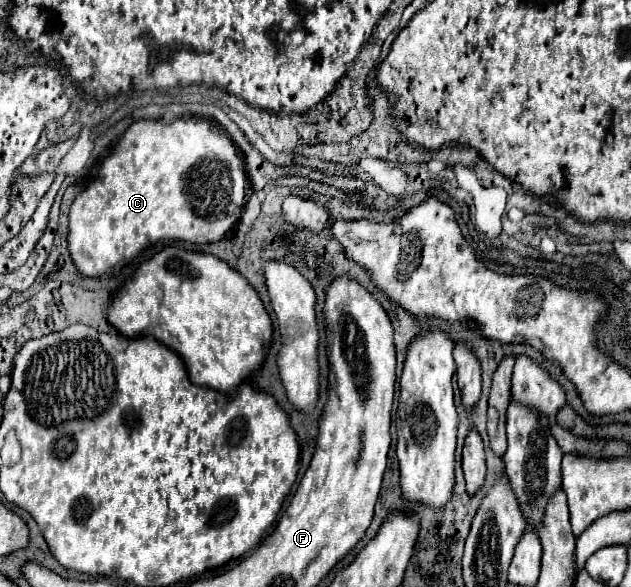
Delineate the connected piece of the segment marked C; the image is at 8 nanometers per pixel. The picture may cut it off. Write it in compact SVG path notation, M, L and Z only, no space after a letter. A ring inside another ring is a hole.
M183 118L169 124L163 124L161 120L137 120L101 162L97 180L71 204L67 242L73 264L83 276L105 276L119 270L143 248L159 240L183 240L195 244L221 240L241 216L245 184L243 156L221 126L215 128L209 120Z

